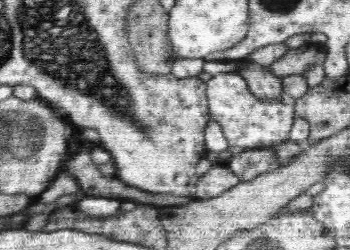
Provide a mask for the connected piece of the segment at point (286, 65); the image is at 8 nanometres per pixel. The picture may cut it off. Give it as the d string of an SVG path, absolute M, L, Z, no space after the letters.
M308 42L299 49L289 50L283 58L279 58L279 61L267 65L266 69L282 80L291 74L305 77L305 70L309 66L315 66L315 64L324 66L325 60L326 50L320 49L313 42Z

